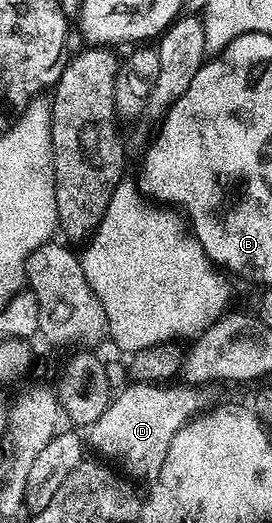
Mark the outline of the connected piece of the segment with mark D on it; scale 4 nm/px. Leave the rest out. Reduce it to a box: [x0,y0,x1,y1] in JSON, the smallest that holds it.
[89,382,208,483]

